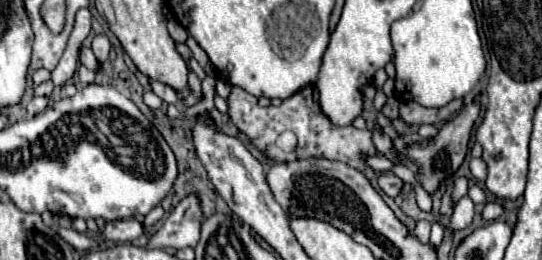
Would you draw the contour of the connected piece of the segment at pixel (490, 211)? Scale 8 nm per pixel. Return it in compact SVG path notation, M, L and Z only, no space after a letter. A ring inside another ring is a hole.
M489 201L489 203L485 203L483 217L485 217L487 221L497 219L497 217L501 217L501 215L503 215L503 205L501 205L499 201Z

